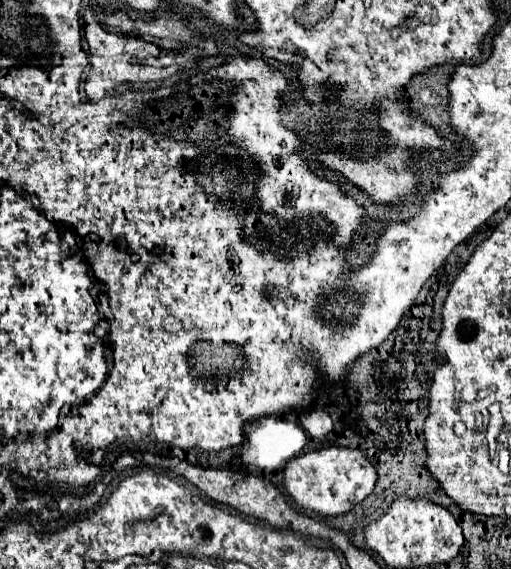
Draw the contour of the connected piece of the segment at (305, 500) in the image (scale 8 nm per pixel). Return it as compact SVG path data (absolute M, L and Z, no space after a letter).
M323 447L294 458L285 468L285 490L304 509L323 516L339 516L363 502L377 482L375 466L358 448Z

